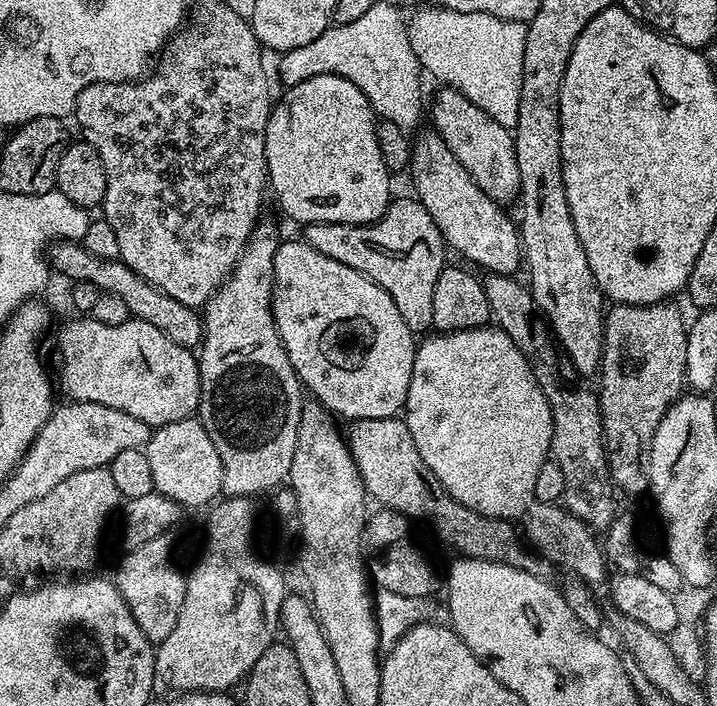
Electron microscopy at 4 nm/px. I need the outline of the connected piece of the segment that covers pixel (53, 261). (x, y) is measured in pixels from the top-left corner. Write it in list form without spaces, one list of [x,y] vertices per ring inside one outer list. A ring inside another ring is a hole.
[[[57,240],[47,249],[46,259],[53,273],[61,272],[69,276],[69,281],[93,283],[101,292],[118,294],[122,302],[126,302],[129,313],[135,319],[142,322],[150,322],[150,326],[158,326],[166,338],[178,342],[182,346],[196,350],[199,349],[204,338],[204,322],[201,313],[197,309],[178,302],[178,298],[170,298],[162,290],[158,290],[150,282],[146,282],[130,266],[126,266],[123,260],[107,260],[97,258],[86,250],[83,243],[74,240]]]

